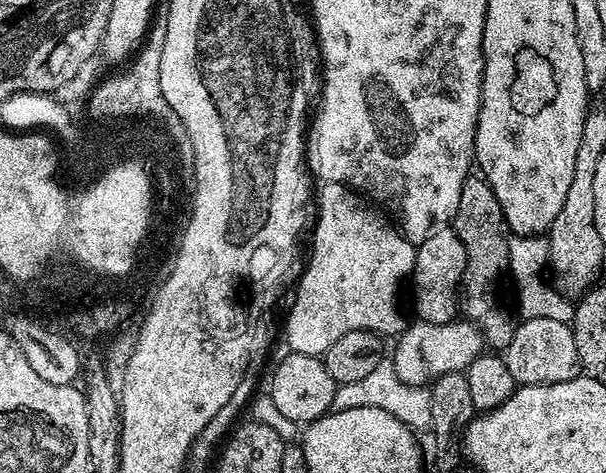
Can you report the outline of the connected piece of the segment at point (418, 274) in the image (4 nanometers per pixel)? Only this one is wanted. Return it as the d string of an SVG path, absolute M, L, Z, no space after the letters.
M452 227L444 228L439 230L435 234L431 234L431 238L427 238L427 242L416 245L417 257L413 263L413 270L411 273L411 281L413 280L413 308L417 311L415 314L417 320L422 320L423 322L431 322L432 324L446 324L452 320L458 319L459 316L459 289L461 286L461 275L465 269L465 251L463 250L463 242L454 234Z

